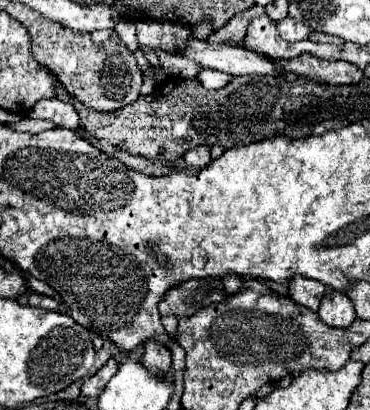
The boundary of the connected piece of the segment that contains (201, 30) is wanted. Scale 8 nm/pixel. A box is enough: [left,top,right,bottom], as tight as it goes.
[192,20,214,40]

